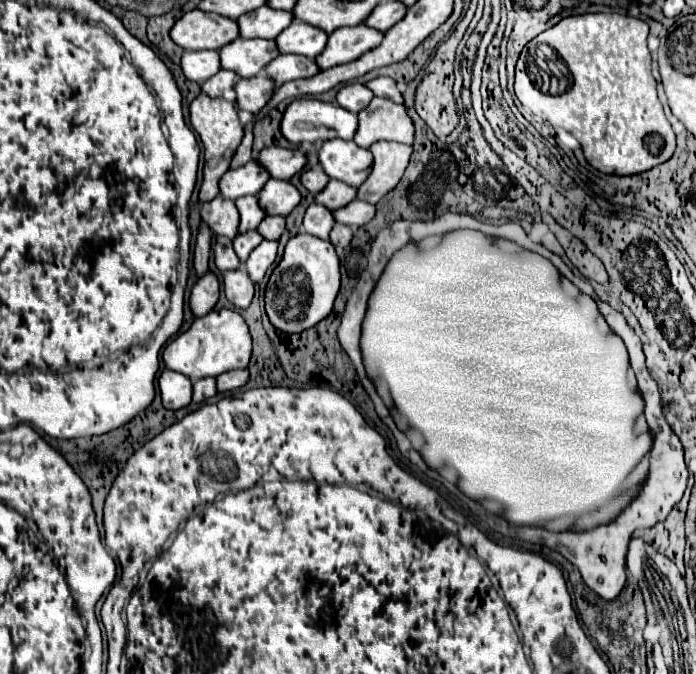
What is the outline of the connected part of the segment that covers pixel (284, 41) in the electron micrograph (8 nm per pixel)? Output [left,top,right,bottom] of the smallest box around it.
[276,20,326,58]

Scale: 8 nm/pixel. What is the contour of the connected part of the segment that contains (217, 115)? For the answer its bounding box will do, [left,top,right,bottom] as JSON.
[190,94,244,202]

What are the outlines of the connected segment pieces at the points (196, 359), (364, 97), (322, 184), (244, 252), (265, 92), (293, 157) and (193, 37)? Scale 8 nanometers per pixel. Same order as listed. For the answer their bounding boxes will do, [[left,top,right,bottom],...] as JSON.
[[162,310,252,380],[336,84,374,114],[300,166,330,194],[234,230,264,262],[236,74,274,114],[258,146,308,180],[170,8,240,50]]

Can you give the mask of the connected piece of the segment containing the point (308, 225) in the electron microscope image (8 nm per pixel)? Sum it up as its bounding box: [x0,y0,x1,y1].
[302,204,336,240]

